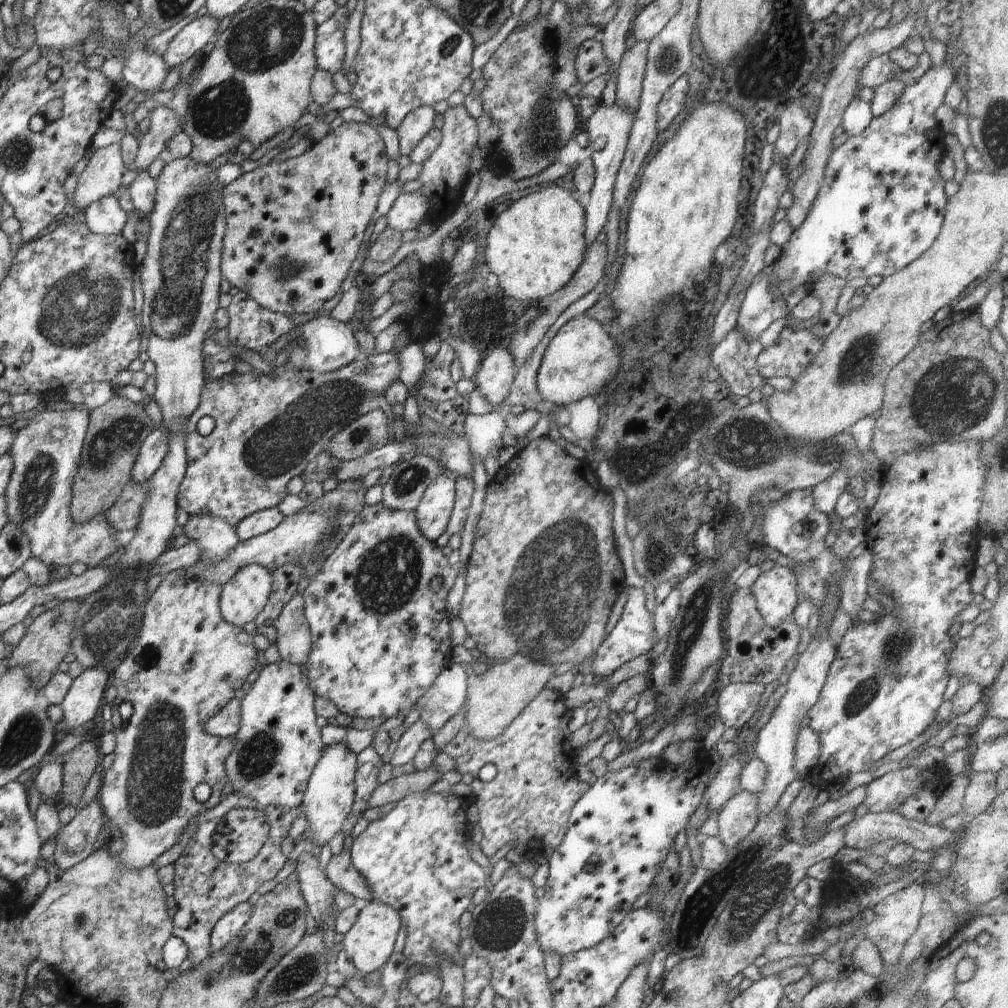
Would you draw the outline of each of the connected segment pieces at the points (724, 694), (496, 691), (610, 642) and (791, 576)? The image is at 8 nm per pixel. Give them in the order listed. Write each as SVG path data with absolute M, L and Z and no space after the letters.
M734 683L731 685L724 685L722 690L718 693L717 713L724 722L726 728L742 729L748 723L750 718L754 716L756 710L760 710L760 698L764 692L764 685L760 683Z
M525 654L512 655L502 663L490 667L483 675L469 672L465 706L465 726L477 739L487 741L499 737L531 700L547 686L557 666L534 661Z
M630 587L627 592L628 599L620 619L595 652L596 657L593 661L592 672L598 680L612 674L619 666L626 664L629 660L648 654L648 650L658 641L656 639L653 616L647 604L645 592L636 587Z
M778 562L771 570L760 573L749 592L753 594L762 618L772 628L792 616L800 597L797 576L790 567Z

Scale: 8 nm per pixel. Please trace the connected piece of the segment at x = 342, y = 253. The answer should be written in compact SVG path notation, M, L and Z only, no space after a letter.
M342 123L334 131L330 130L326 136L314 141L314 146L307 149L303 154L280 161L268 163L257 169L243 173L236 180L228 185L224 185L221 190L222 202L225 212L225 235L221 250L221 273L224 279L230 282L231 286L236 286L240 291L244 291L252 300L255 300L262 308L275 313L289 315L297 312L316 312L322 308L324 302L334 298L340 285L345 279L352 262L358 256L358 249L364 242L364 232L372 220L372 214L377 207L378 198L383 192L383 187L387 183L386 171L388 170L388 158L384 149L382 137L375 127L368 123Z

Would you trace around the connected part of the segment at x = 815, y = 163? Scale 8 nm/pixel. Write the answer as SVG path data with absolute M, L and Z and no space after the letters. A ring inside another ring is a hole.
M912 10L907 18L892 27L868 28L865 33L859 34L840 55L835 57L835 67L824 86L818 89L820 100L818 108L815 110L813 129L811 130L811 140L809 147L804 155L802 164L805 166L803 173L790 185L793 194L793 203L787 208L785 219L790 223L793 230L799 229L800 225L806 220L810 212L812 203L820 190L821 183L825 175L827 164L831 152L833 151L832 135L837 126L843 123L843 114L846 107L852 102L859 89L859 74L865 64L872 58L880 55L887 55L891 50L904 46L907 41L911 41L916 34L915 10Z

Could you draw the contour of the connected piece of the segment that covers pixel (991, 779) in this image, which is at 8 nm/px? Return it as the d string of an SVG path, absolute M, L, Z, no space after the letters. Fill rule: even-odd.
M995 772L974 773L965 790L963 812L973 819L992 804L998 793L999 774Z

